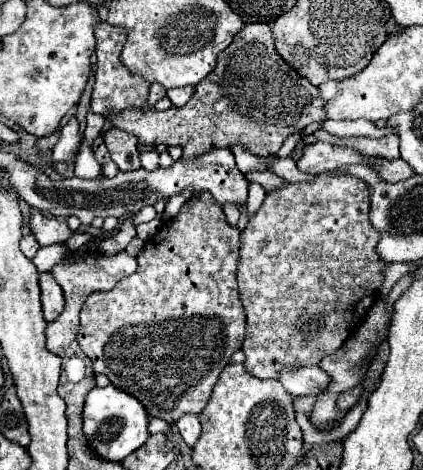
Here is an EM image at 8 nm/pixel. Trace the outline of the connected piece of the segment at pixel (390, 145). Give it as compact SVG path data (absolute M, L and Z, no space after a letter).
M316 130L314 140L330 142L332 146L342 146L342 148L352 148L358 150L360 154L370 154L370 156L384 156L388 160L398 158L398 136L388 134L382 138L336 138L324 130Z

